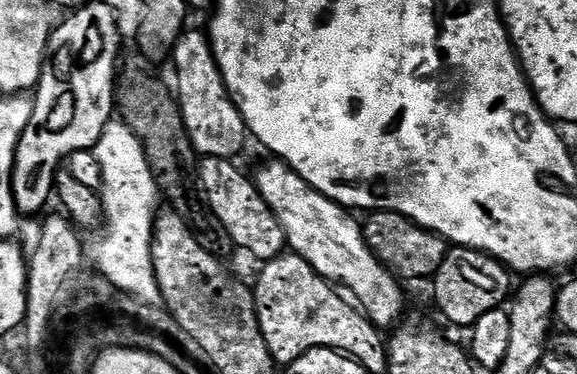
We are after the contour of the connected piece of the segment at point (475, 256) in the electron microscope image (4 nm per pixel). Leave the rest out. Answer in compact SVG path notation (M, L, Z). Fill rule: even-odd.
M453 246L447 252L439 272L431 279L433 298L447 321L472 328L479 316L487 316L487 312L498 309L504 303L501 301L505 297L505 301L510 297L509 278L511 274L507 267L490 254L466 246Z

